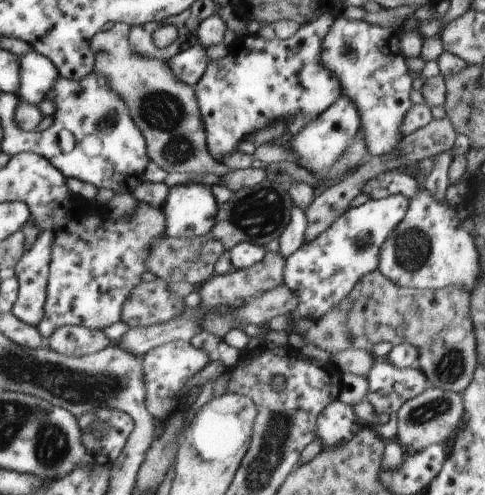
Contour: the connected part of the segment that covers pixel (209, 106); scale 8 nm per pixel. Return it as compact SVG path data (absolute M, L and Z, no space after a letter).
M324 12L322 16L300 27L300 30L286 38L274 37L266 40L257 35L248 35L244 38L236 38L227 46L228 53L219 60L209 60L202 78L195 84L196 100L200 112L204 132L206 133L206 148L210 156L220 163L222 156L234 152L240 142L244 142L250 134L270 126L276 120L286 122L286 132L280 138L279 143L288 142L294 134L298 134L302 128L306 128L312 120L316 120L327 108L330 108L341 95L342 86L338 78L324 68L320 60L322 41L336 15Z

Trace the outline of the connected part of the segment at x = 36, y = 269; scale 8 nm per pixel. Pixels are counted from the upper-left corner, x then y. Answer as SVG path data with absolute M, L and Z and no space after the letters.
M52 230L40 232L13 272L18 280L18 294L11 313L28 326L37 327L44 318L52 242Z

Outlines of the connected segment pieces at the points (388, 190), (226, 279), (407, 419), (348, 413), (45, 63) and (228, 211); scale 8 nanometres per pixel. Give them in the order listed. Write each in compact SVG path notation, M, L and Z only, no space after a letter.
M388 170L384 174L378 174L370 182L366 182L366 186L362 188L362 193L368 194L372 199L379 201L388 198L388 196L402 194L411 201L416 196L418 188L420 188L418 180L406 176L403 170Z
M266 251L264 260L258 262L250 268L240 270L234 269L231 273L225 275L214 274L209 280L198 286L198 294L202 305L211 308L220 306L230 306L236 300L247 300L260 292L266 292L283 284L284 268L287 260L280 256L280 251Z
M428 386L424 392L404 402L398 410L395 440L406 448L406 453L418 452L442 442L450 442L459 430L463 414L461 393Z
M336 399L320 412L314 438L321 440L321 448L326 450L350 442L362 426L364 424L356 418L352 405Z
M34 50L20 54L18 62L20 62L20 88L17 94L22 102L38 106L58 80L58 69L46 56Z
M266 179L253 186L242 187L233 191L232 196L219 205L210 233L223 244L225 251L241 242L265 247L272 240L279 240L286 230L291 218L292 204L293 200L286 184Z

